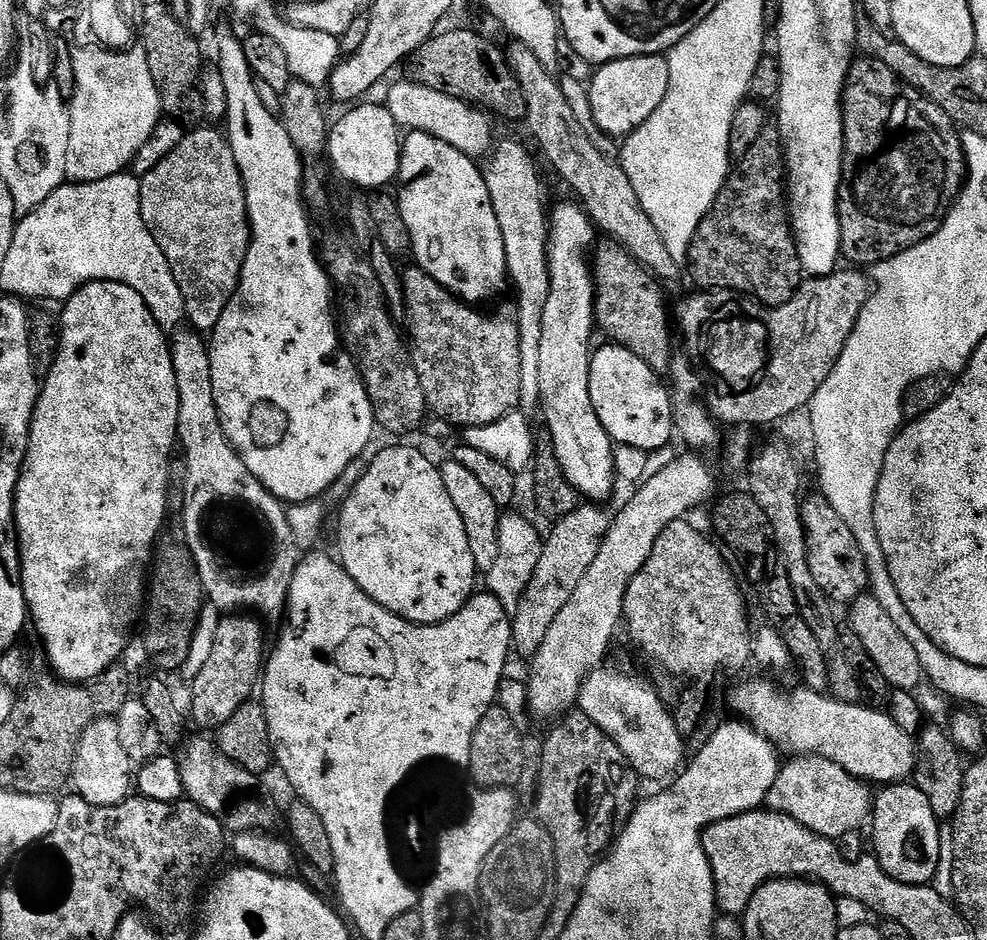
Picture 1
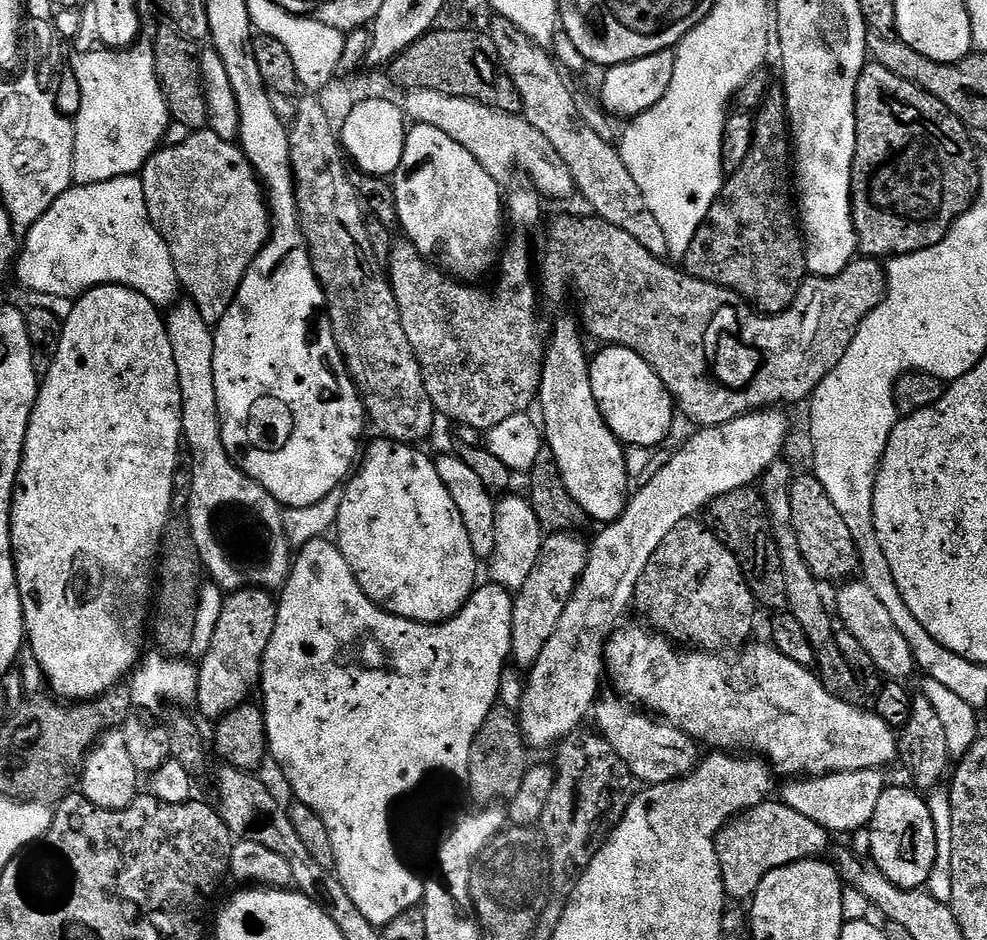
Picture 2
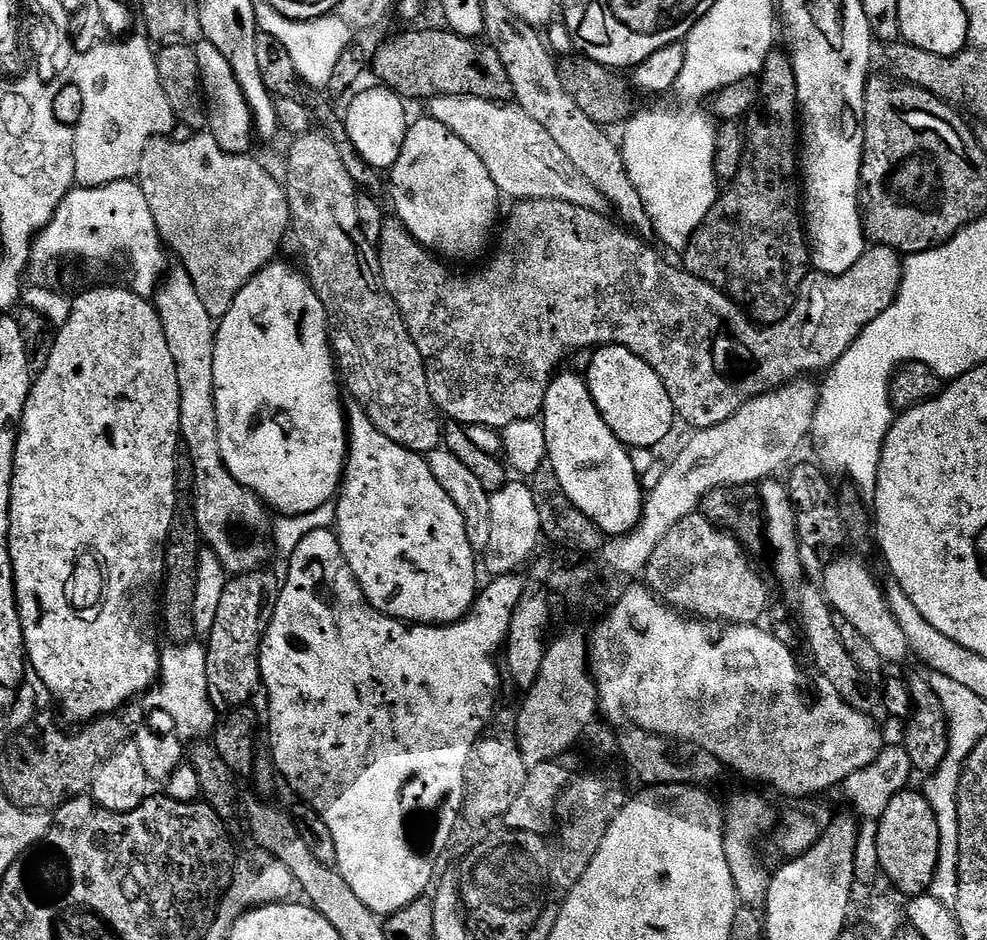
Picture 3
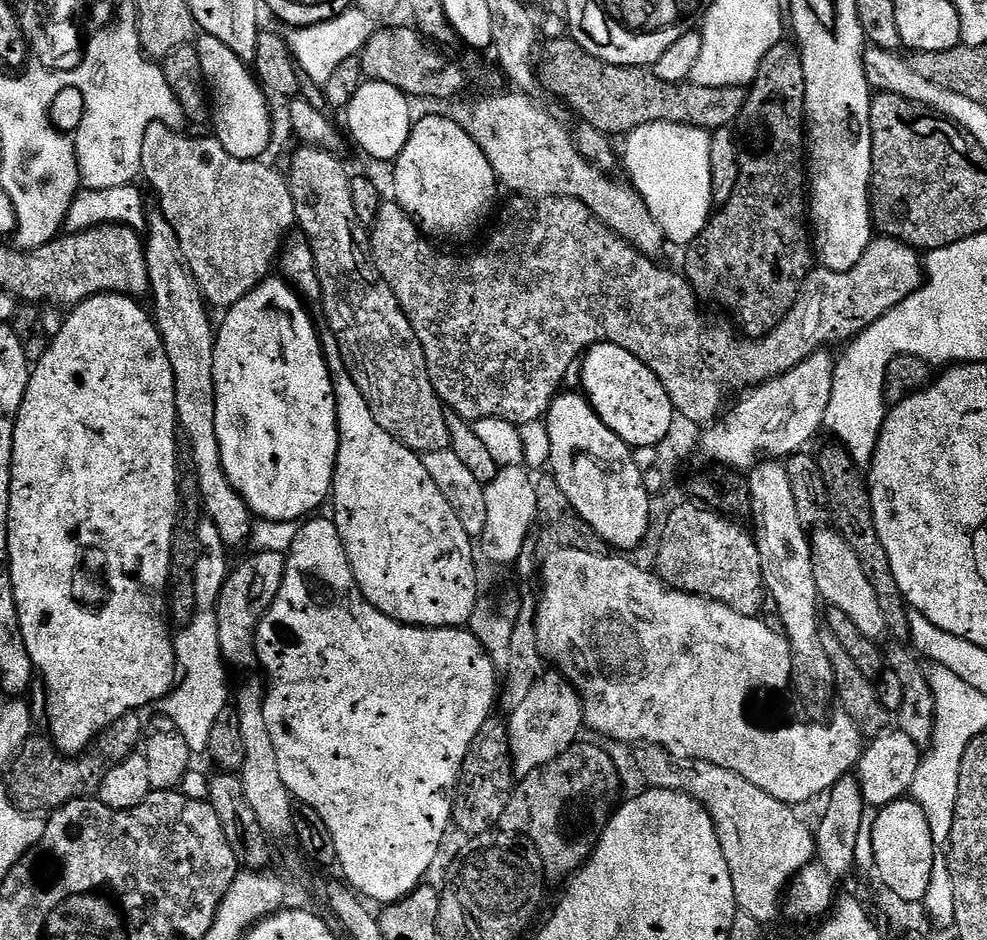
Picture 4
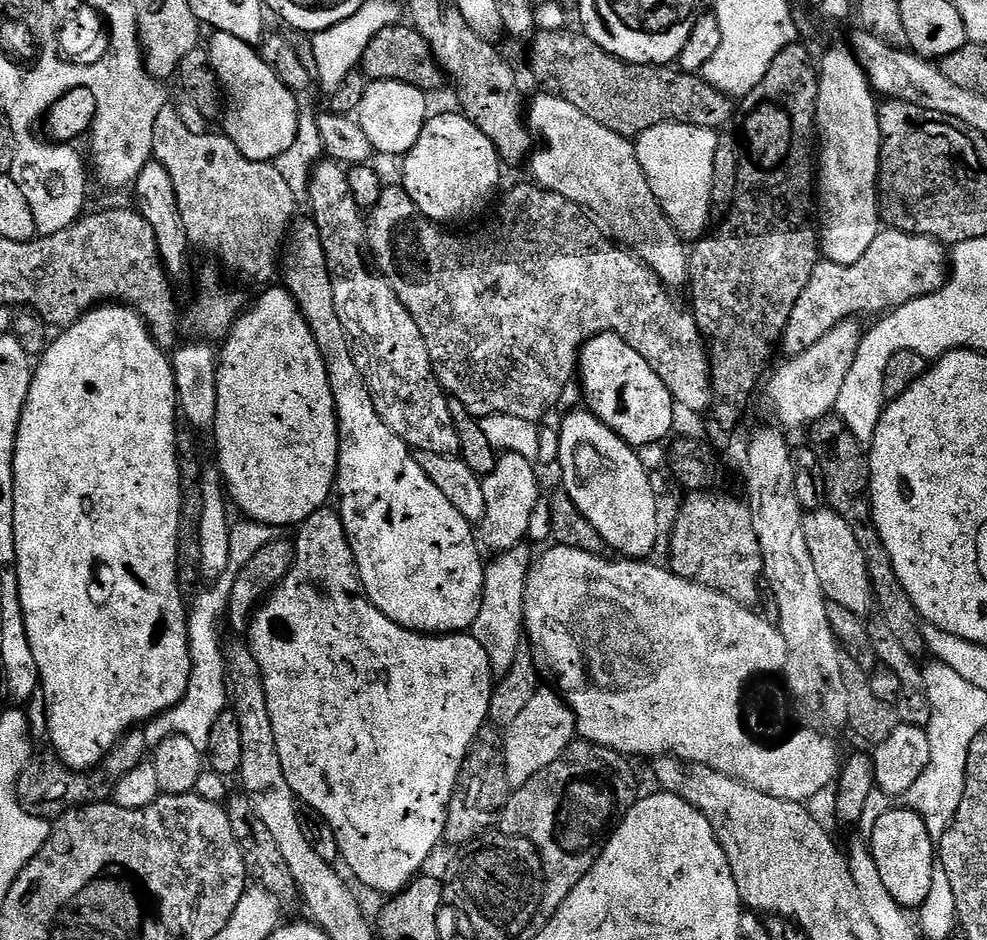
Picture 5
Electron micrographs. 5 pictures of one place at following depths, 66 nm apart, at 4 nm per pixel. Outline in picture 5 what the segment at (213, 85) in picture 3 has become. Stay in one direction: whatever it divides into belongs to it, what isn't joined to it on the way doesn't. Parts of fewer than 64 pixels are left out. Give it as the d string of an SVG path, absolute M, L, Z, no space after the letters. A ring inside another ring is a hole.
M213 31L212 41L206 44L208 57L220 79L226 107L222 112L223 135L247 160L273 162L294 145L302 108L296 105L297 93L292 92L266 66L253 45L234 38L234 34Z

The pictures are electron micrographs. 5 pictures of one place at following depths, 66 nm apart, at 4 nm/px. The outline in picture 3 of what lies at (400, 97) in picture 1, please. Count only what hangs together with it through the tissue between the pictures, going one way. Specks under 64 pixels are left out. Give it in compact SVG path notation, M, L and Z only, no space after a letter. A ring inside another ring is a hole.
M435 96L427 101L426 108L434 119L446 126L446 130L454 130L454 134L482 158L486 170L490 170L490 178L494 178L494 186L505 197L513 196L516 202L570 202L595 212L604 212L609 207L608 199L578 174L574 162L566 158L558 142L554 142L554 138L550 138L550 134L546 134L546 130L542 130L519 104L473 96Z

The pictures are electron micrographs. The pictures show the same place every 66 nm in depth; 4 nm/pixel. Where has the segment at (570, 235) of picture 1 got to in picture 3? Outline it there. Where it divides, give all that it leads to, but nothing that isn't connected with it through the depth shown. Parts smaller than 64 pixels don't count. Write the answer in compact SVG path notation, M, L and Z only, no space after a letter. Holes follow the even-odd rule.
M583 375L552 377L544 399L542 423L546 460L554 466L566 498L597 524L605 537L625 536L635 528L644 513L646 492L641 477L630 462L629 449L606 426Z

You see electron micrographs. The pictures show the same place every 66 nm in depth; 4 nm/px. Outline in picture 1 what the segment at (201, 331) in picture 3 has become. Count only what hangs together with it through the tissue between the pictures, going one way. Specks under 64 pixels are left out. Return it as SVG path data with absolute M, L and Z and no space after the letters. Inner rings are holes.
M195 330L184 331L177 331L170 340L172 361L174 362L174 378L178 382L178 430L176 434L179 447L181 449L184 447L184 484L182 483L184 525L182 525L182 531L184 537L188 539L190 550L194 554L194 562L198 566L198 574L204 587L204 595L211 607L213 604L214 607L221 608L222 611L220 612L224 614L248 613L255 614L265 621L267 621L266 619L277 619L276 621L279 621L285 615L288 606L290 582L294 582L296 568L302 559L302 549L294 542L294 530L290 530L290 522L288 521L285 505L277 500L275 496L271 496L266 490L266 486L262 486L262 482L258 482L258 478L254 478L254 474L250 474L250 470L246 470L246 462L240 460L240 455L232 449L232 444L228 441L226 434L222 430L222 422L218 418L218 406L214 402L214 378L210 378L209 341Z

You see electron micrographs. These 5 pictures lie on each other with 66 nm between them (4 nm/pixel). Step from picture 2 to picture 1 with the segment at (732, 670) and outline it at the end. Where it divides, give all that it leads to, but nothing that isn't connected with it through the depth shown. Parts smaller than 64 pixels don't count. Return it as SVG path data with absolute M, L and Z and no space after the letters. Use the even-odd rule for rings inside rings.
M744 680L728 696L728 704L739 719L749 723L757 732L762 733L770 743L776 745L781 753L799 754L801 756L825 756L830 762L845 768L850 775L863 778L876 786L887 786L904 782L916 770L916 740L901 730L890 718L887 711L863 703L847 704L832 699L831 695L815 692L810 688L797 686L787 696L776 684L768 680Z

